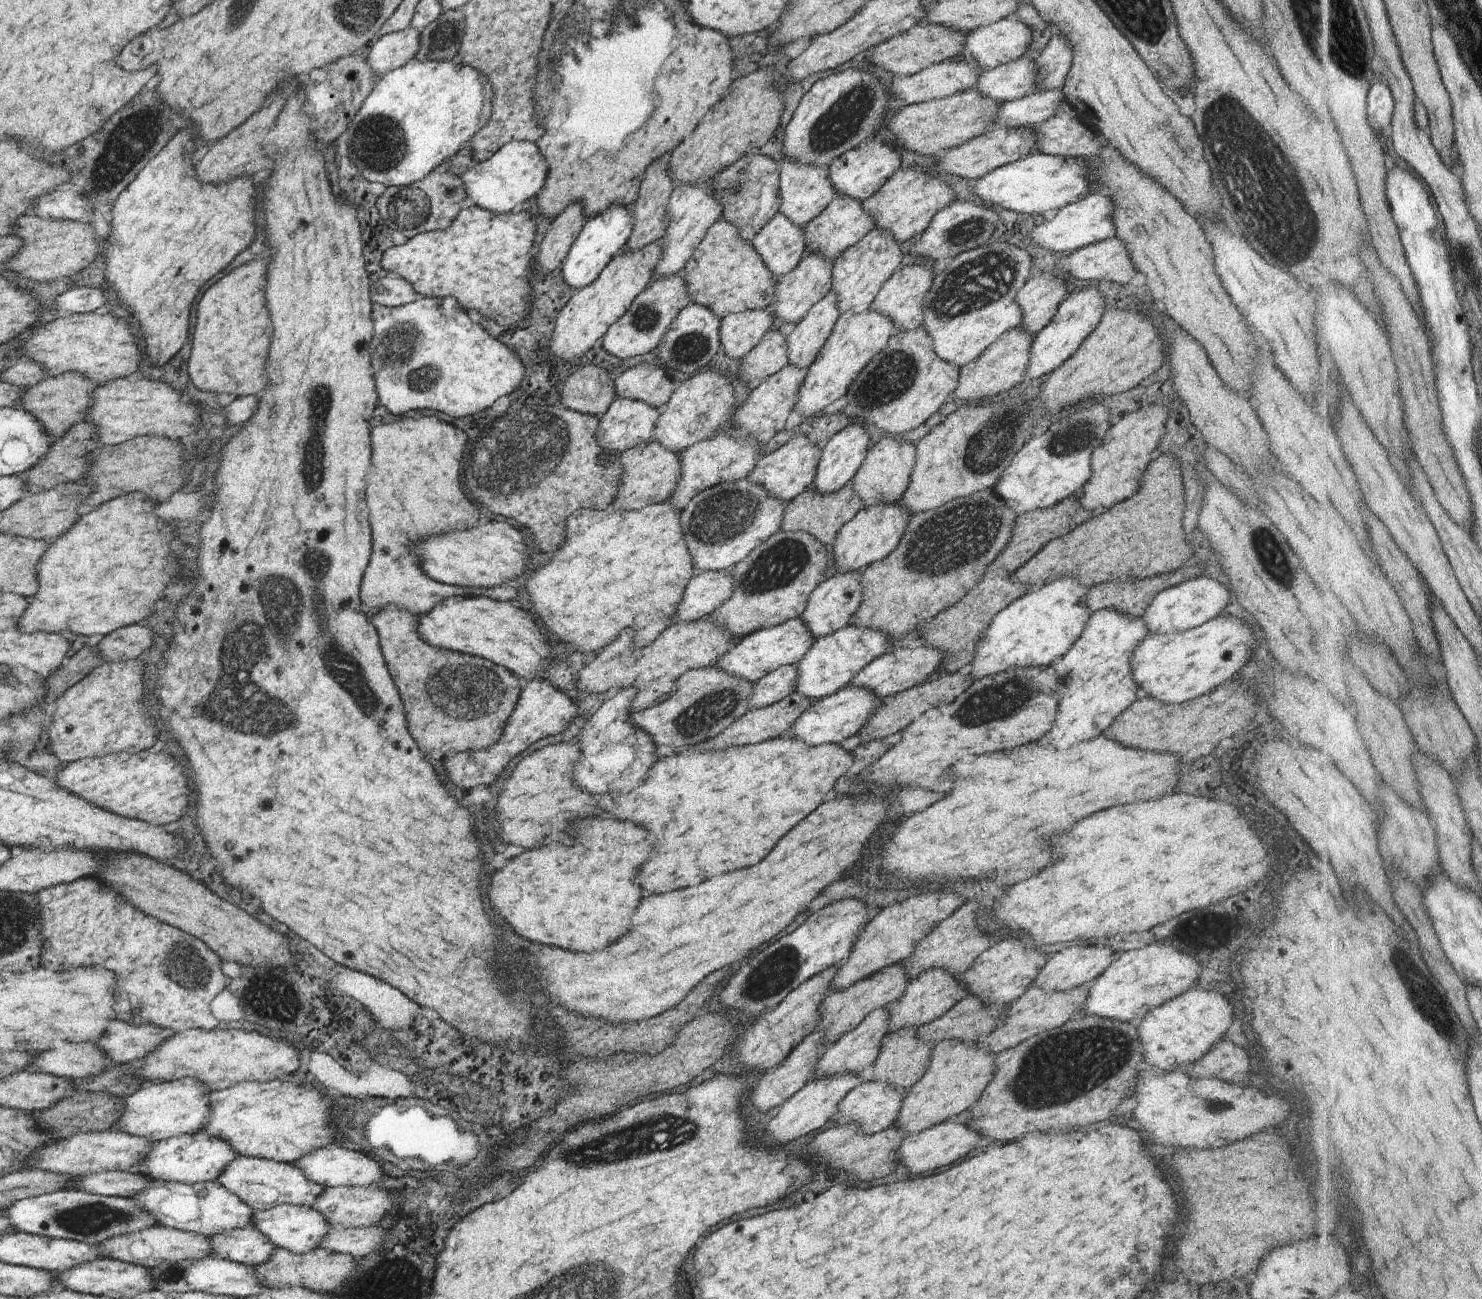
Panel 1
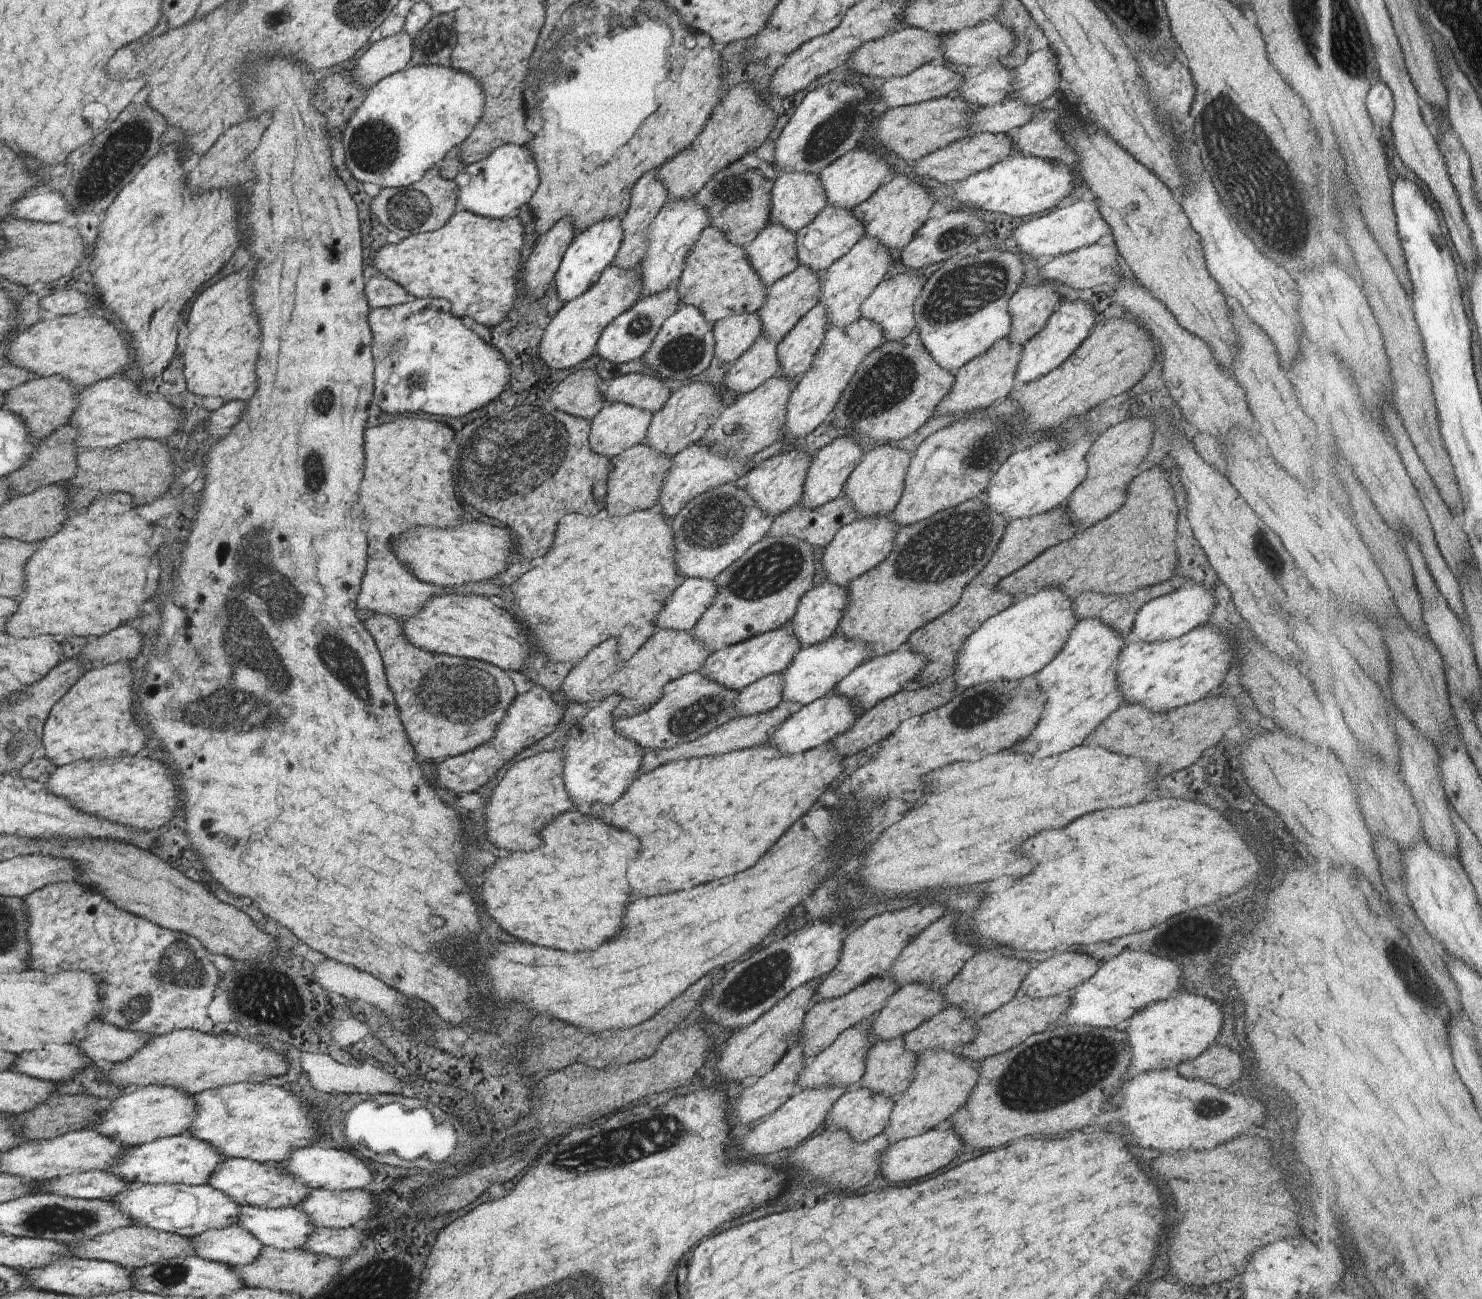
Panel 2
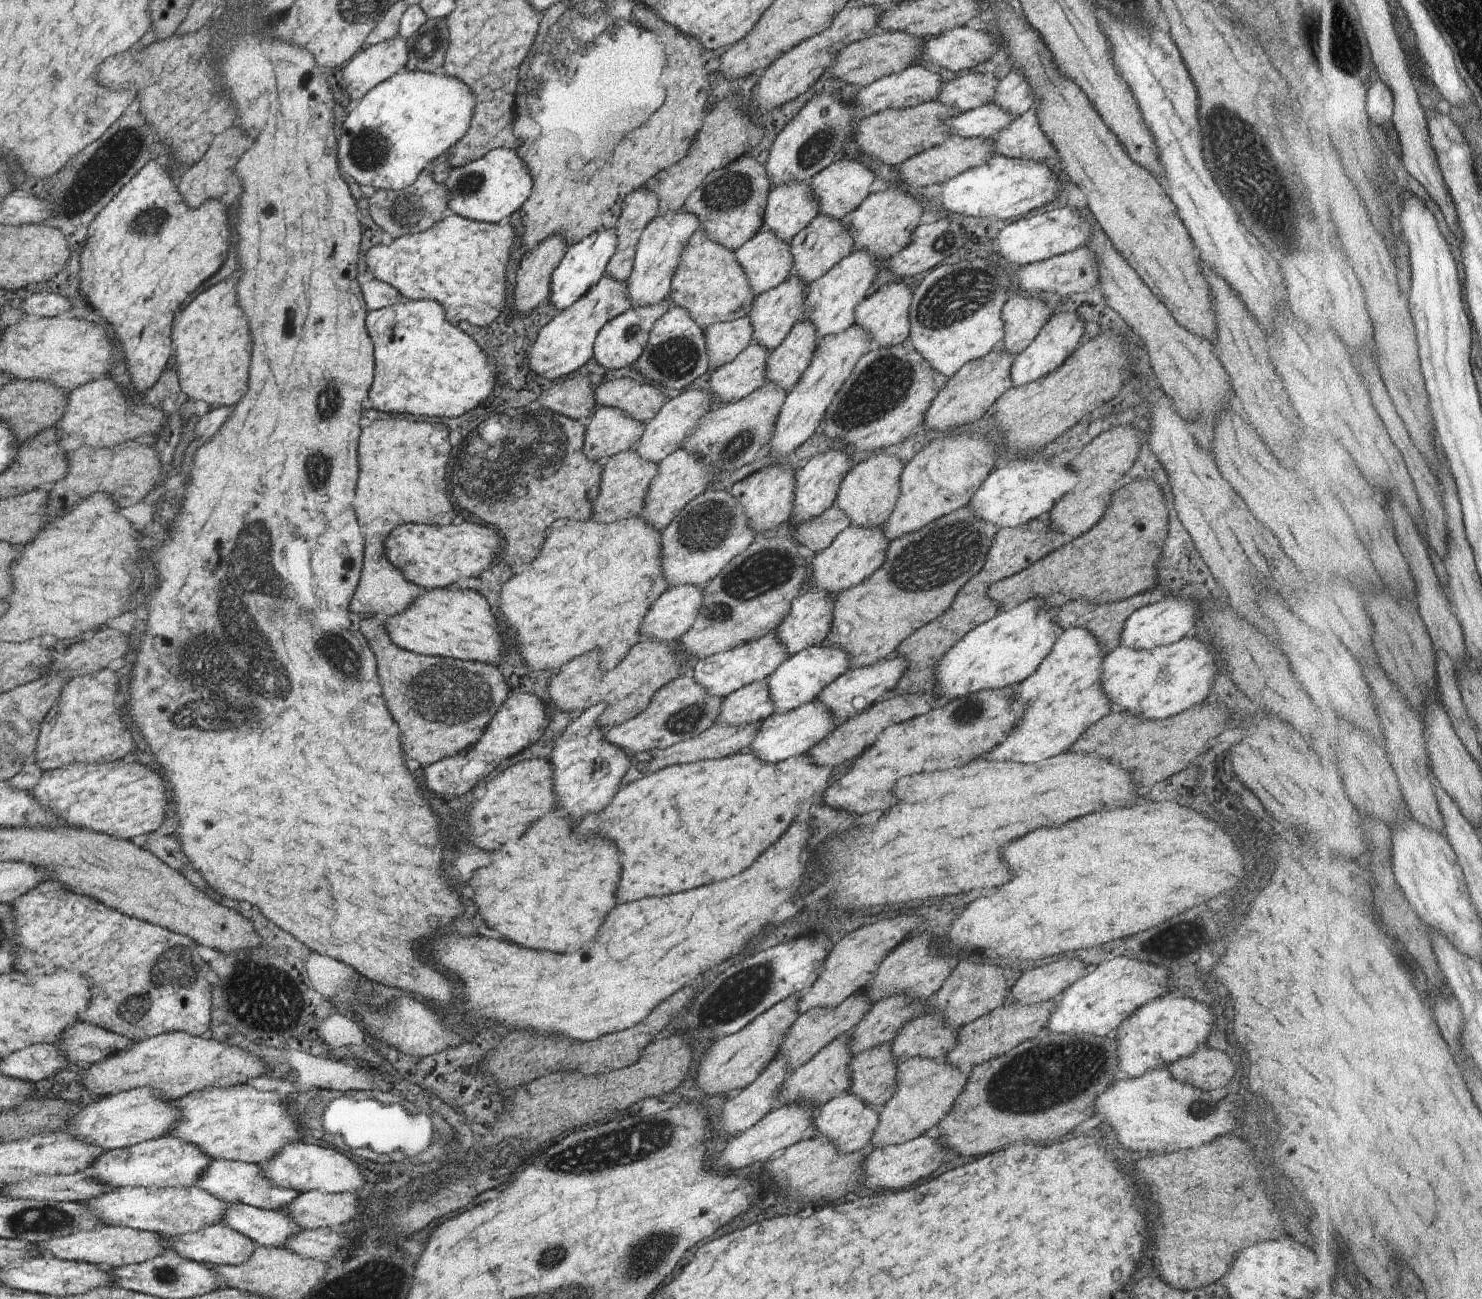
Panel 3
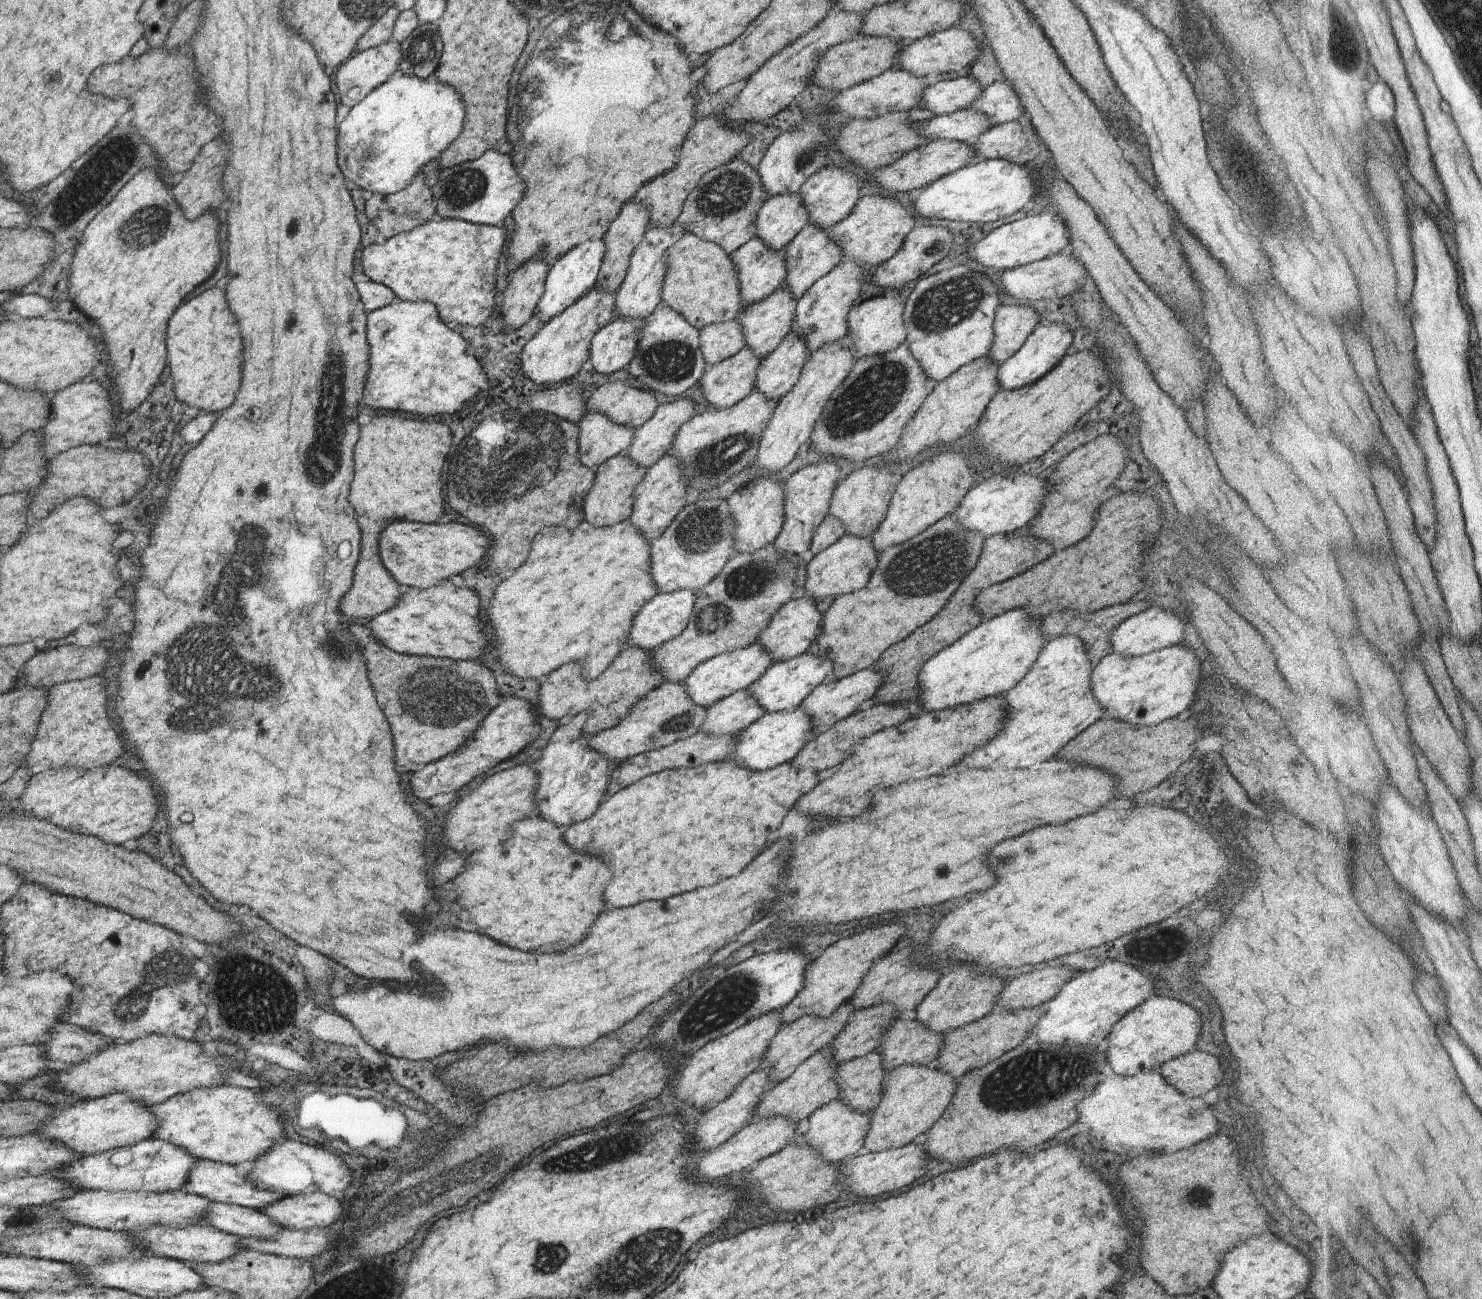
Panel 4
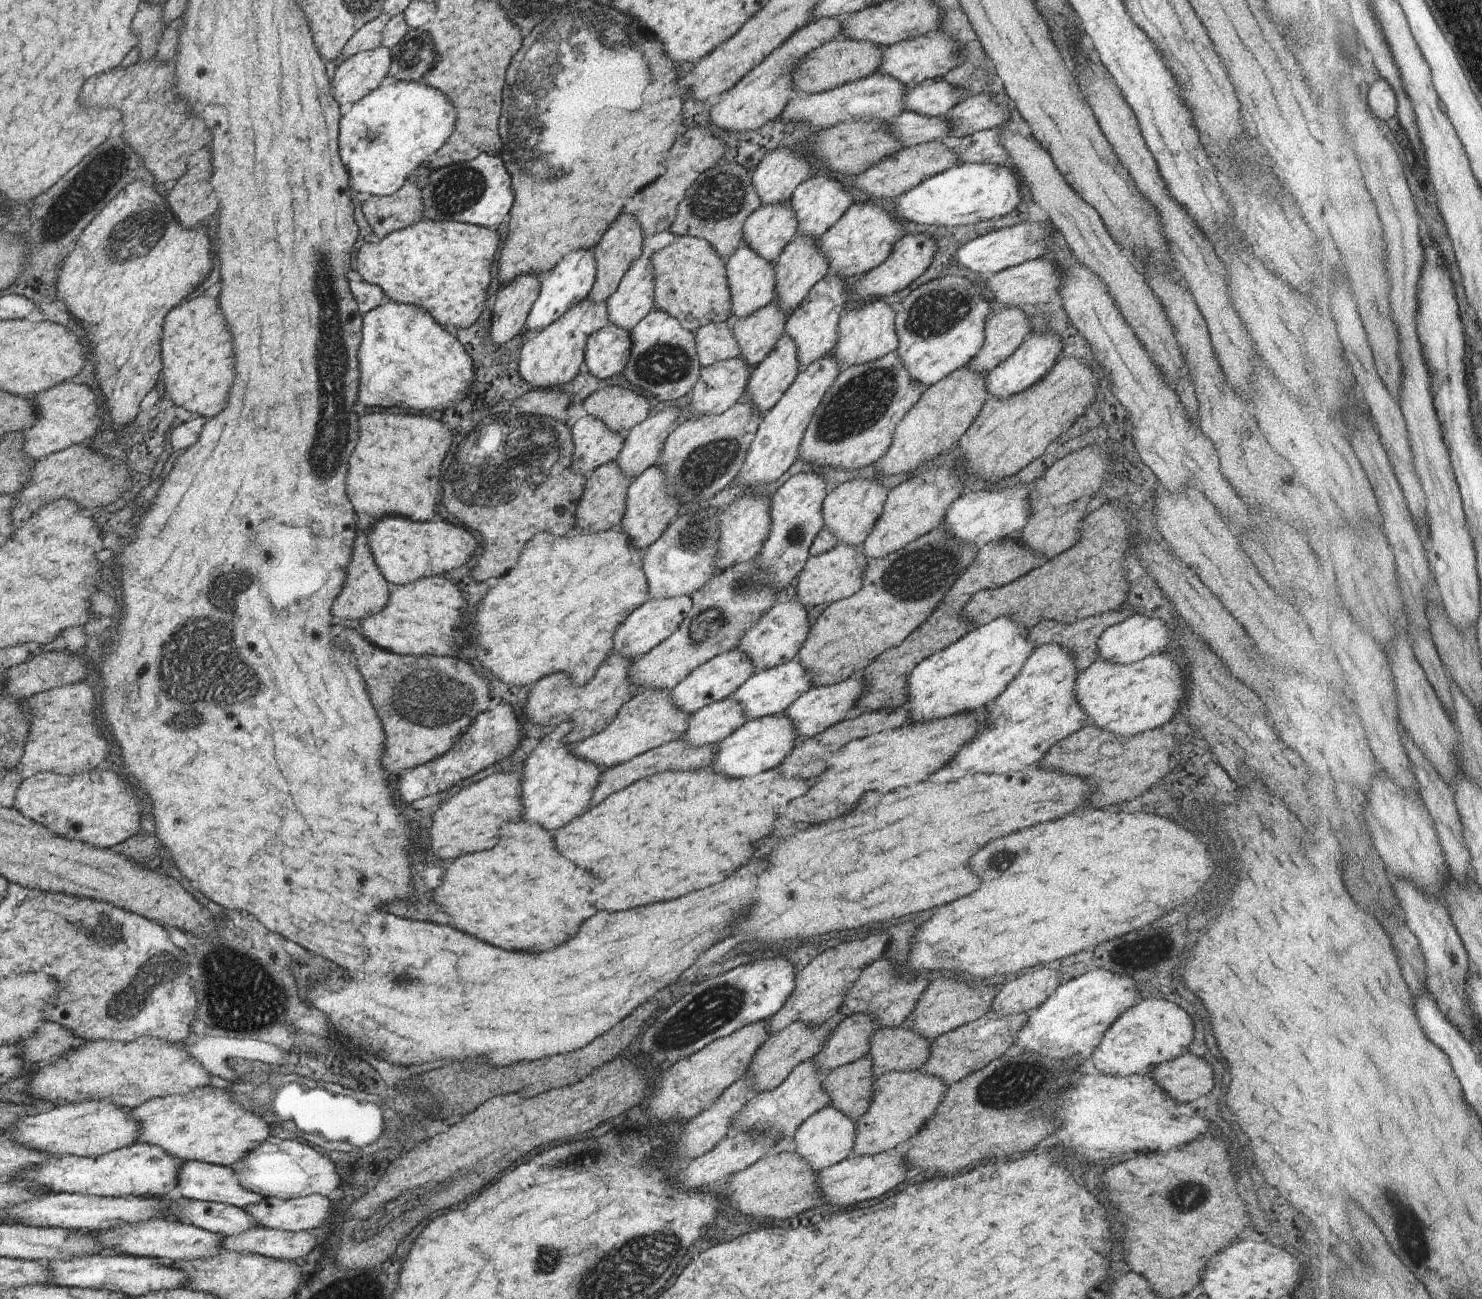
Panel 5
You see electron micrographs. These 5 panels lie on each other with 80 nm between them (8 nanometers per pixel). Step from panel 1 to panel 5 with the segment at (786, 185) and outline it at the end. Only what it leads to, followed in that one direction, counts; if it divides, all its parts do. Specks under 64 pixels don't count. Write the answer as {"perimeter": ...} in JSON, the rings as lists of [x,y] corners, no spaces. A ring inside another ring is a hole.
{"perimeter":[[[791,200],[760,205],[743,224],[743,244],[750,245],[763,259],[776,262],[783,248],[798,235],[798,219],[791,207]]]}

